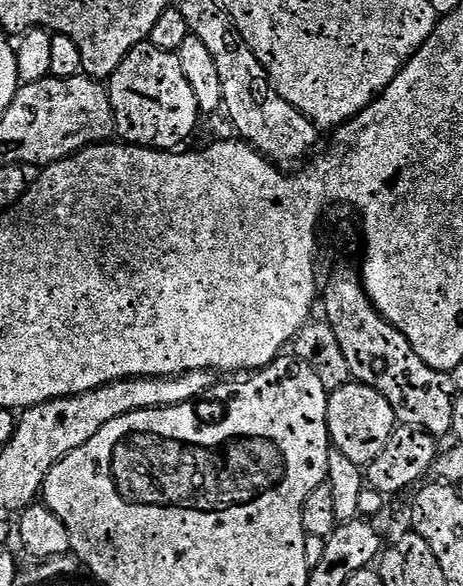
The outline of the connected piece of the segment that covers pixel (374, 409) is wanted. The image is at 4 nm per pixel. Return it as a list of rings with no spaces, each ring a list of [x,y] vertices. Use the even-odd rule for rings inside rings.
[[[350,383],[332,390],[327,407],[327,427],[332,448],[338,453],[347,455],[351,463],[368,467],[373,460],[387,447],[387,439],[391,439],[393,430],[399,422],[395,411],[391,411],[391,403],[366,385]]]

